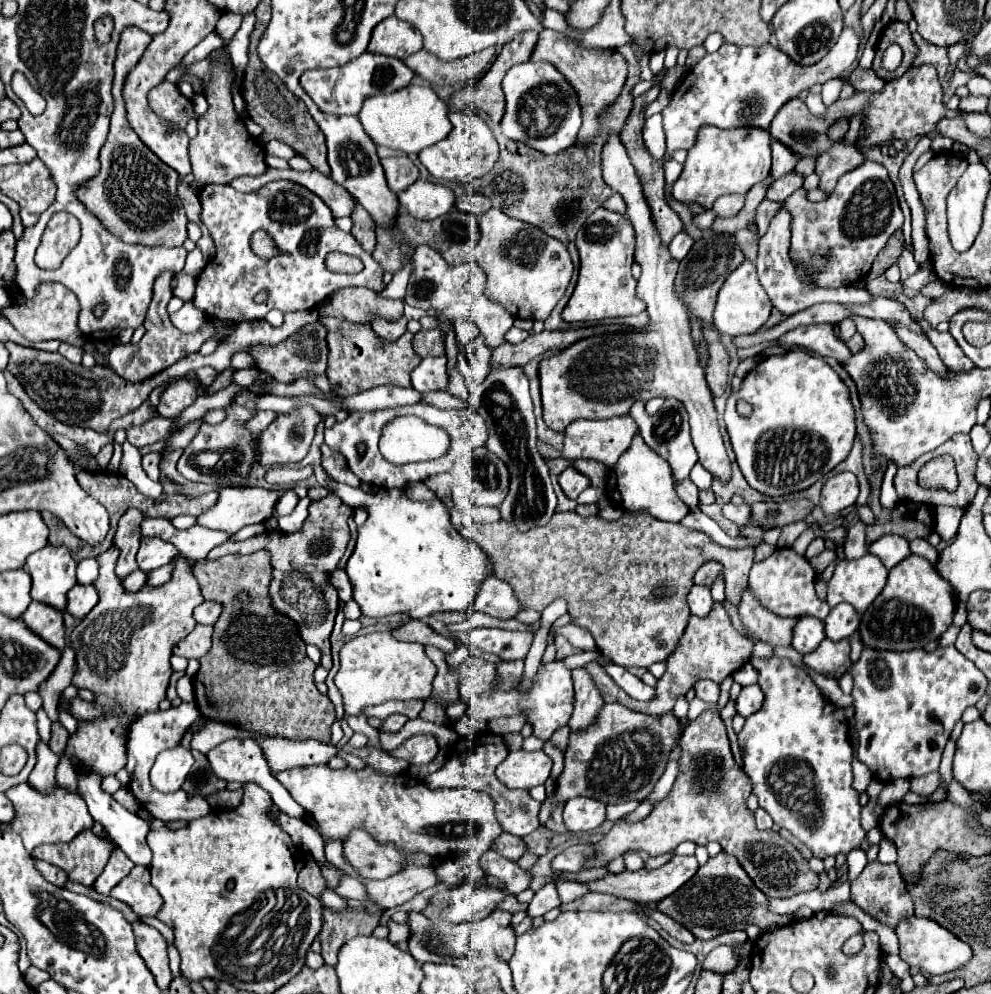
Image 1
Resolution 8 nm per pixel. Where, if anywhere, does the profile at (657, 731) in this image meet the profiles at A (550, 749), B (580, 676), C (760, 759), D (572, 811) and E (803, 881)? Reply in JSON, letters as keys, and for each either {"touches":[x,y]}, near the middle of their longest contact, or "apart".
{"A":{"touches":[563,768]},"B":{"touches":[592,724]},"C":"apart","D":{"touches":[588,797]},"E":{"touches":[682,732]}}

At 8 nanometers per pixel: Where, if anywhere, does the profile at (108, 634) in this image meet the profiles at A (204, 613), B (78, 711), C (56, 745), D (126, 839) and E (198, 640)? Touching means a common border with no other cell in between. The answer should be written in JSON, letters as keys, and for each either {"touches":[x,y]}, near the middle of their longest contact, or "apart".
{"A":{"touches":[193,611]},"B":{"touches":[94,716]},"C":{"touches":[66,744]},"D":{"touches":[89,768]},"E":{"touches":[182,639]}}

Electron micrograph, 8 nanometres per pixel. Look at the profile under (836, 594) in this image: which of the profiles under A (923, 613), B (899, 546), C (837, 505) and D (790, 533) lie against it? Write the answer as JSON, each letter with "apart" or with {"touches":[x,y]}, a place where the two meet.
{"A":{"touches":[878,595]},"B":{"touches":[880,560]},"C":"apart","D":"apart"}

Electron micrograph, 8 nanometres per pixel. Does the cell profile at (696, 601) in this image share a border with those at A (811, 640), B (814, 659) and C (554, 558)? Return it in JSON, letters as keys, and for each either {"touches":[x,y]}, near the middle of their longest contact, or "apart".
{"A":"apart","B":"apart","C":{"touches":[687,600]}}

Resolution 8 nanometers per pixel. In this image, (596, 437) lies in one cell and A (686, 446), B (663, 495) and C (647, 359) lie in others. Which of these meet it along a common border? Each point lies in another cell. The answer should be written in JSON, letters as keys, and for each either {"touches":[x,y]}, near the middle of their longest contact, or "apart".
{"A":{"touches":[634,421]},"B":{"touches":[624,451]},"C":{"touches":[594,419]}}

